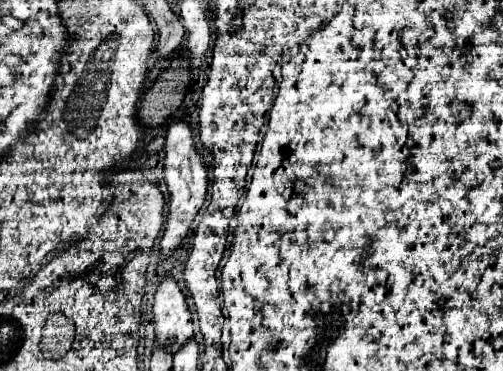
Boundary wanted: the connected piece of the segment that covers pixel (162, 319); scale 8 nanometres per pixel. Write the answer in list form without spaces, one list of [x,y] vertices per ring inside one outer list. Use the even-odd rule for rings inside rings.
[[[170,274],[160,282],[154,294],[154,330],[158,344],[170,348],[172,352],[194,336],[186,296]]]

